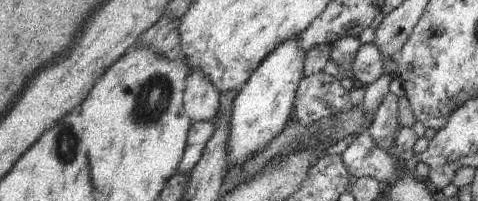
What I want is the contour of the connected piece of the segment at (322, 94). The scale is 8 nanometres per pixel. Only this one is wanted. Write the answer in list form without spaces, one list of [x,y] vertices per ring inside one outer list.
[[[298,87],[294,99],[293,122],[314,124],[335,117],[340,111],[348,111],[350,93],[344,87]]]

